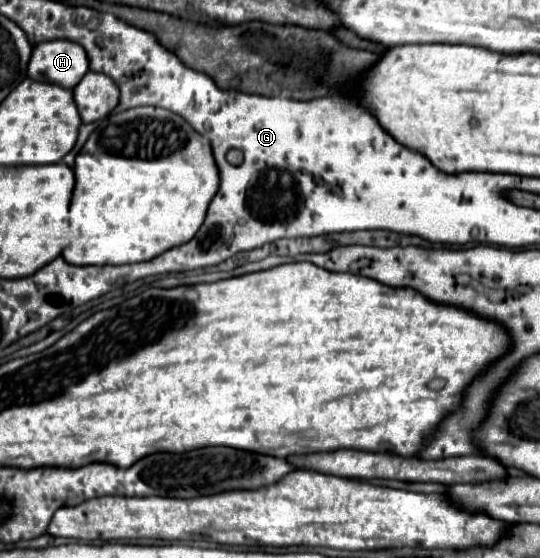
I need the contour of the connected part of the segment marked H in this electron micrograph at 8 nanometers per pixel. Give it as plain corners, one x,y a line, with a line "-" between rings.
68,39
38,43
32,51
28,77
72,89
88,73
88,57
82,45

